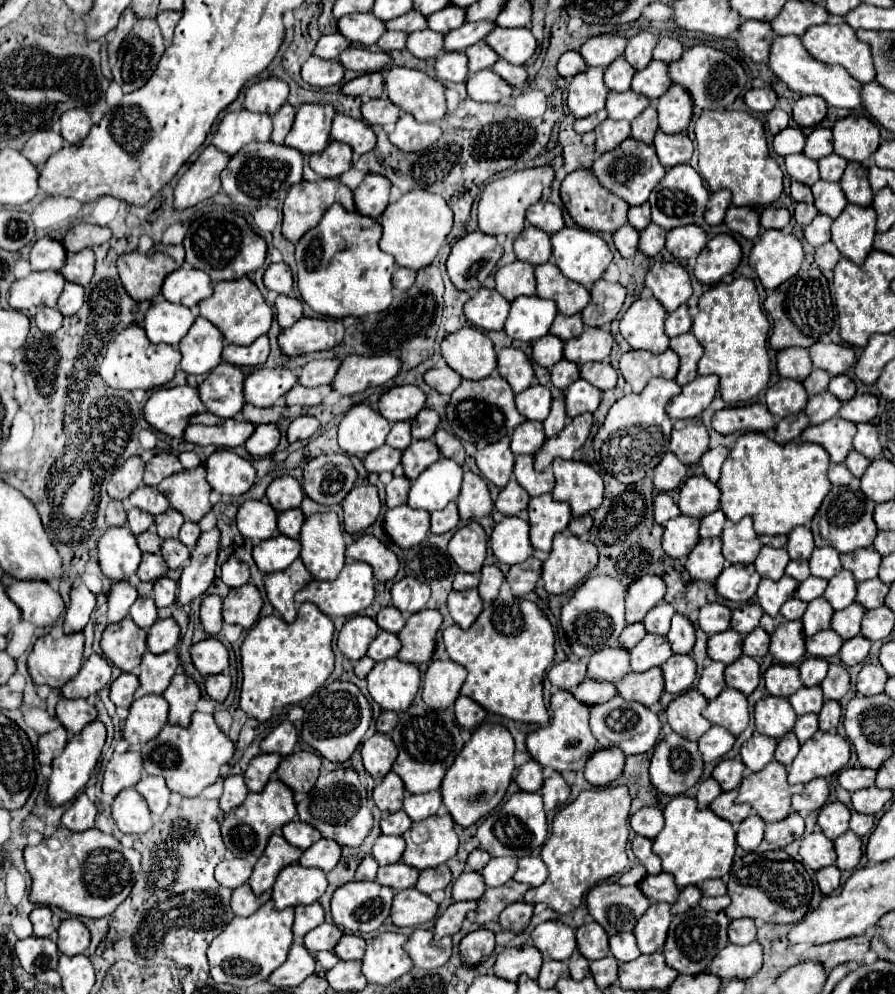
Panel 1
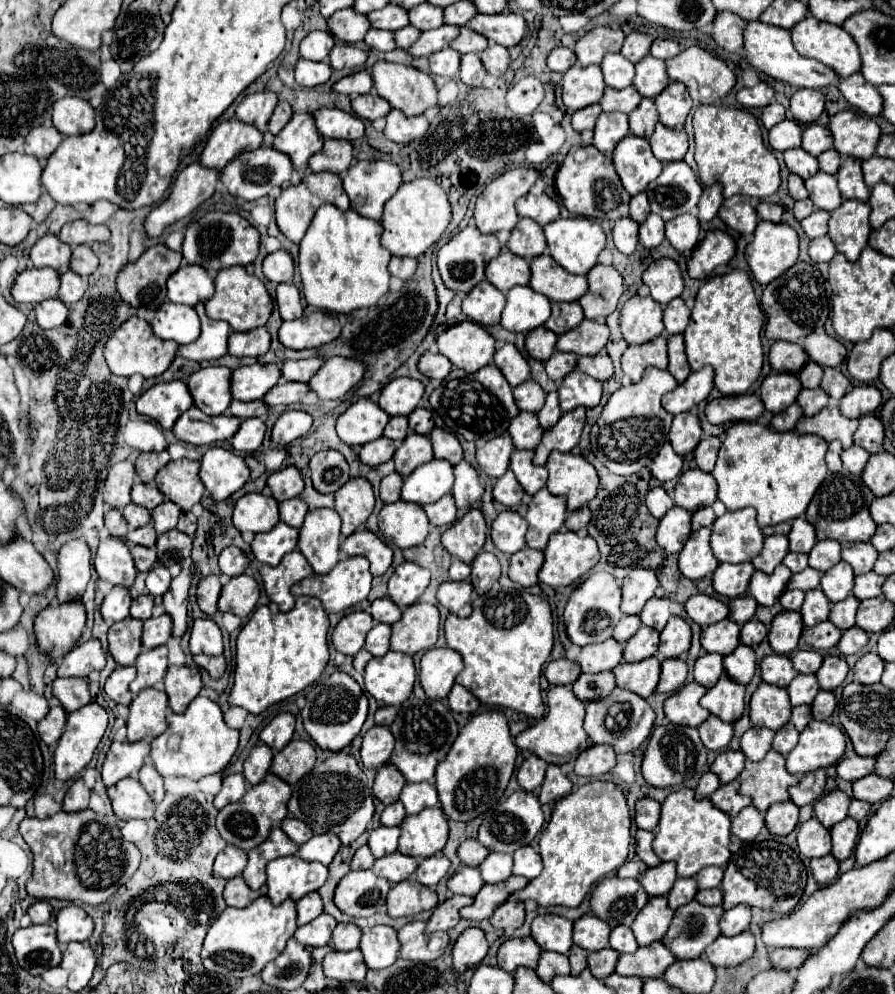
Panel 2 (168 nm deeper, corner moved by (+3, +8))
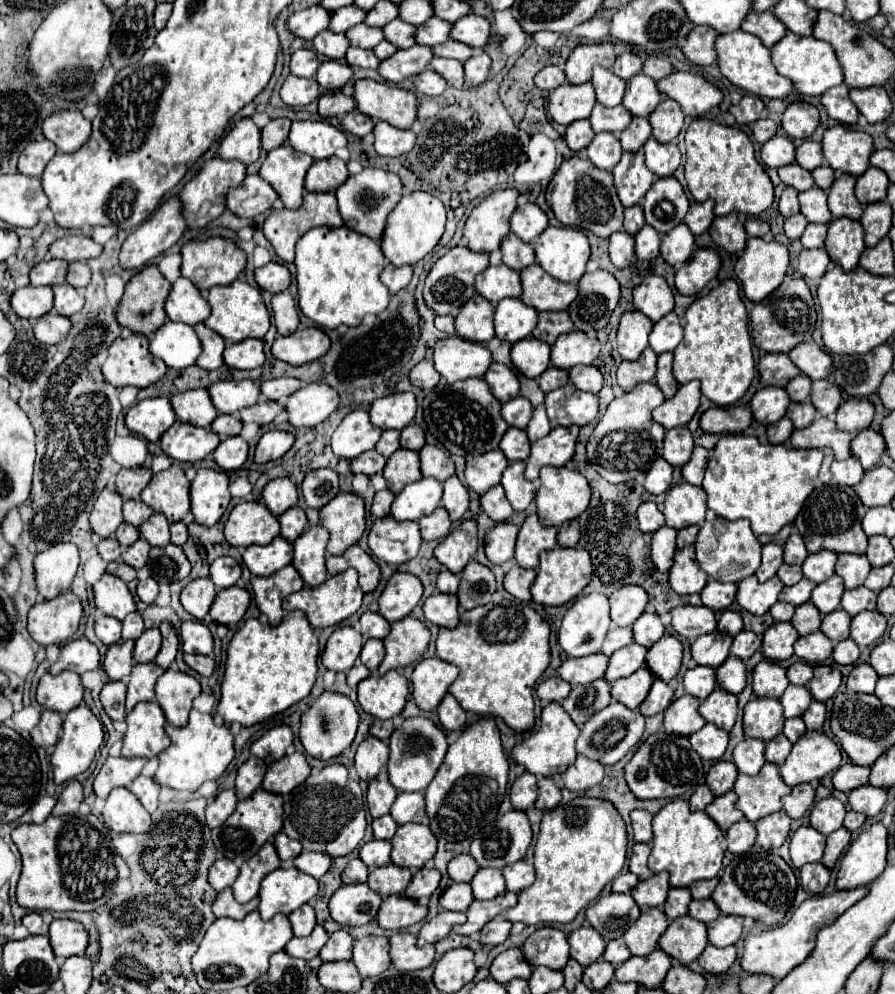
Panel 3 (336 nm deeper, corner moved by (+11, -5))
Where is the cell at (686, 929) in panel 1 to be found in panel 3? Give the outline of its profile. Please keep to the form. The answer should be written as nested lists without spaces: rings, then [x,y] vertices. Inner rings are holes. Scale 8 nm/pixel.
[[[681,916],[669,922],[669,928],[659,938],[659,948],[681,966],[689,966],[693,960],[697,960],[705,946],[707,926],[691,916]]]

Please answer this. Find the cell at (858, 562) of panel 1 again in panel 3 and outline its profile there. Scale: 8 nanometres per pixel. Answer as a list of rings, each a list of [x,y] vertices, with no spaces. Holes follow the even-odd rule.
[[[839,554],[835,566],[835,572],[843,578],[847,590],[863,586],[865,578],[869,576],[869,570],[871,564],[865,554]]]

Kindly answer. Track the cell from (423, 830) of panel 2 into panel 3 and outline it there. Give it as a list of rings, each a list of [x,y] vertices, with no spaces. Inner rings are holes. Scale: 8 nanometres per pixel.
[[[403,824],[397,828],[397,834],[391,838],[393,852],[391,862],[401,868],[423,868],[437,852],[437,838],[425,824]]]

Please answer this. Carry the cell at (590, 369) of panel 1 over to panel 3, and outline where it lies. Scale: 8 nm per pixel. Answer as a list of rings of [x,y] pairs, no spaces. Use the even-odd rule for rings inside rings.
[[[573,366],[569,370],[569,382],[583,392],[597,394],[603,386],[603,376],[595,366]]]

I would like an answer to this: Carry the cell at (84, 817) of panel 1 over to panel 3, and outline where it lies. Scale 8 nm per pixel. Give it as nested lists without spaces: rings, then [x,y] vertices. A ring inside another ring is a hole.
[[[71,780],[65,790],[61,792],[55,808],[53,808],[53,814],[55,816],[63,816],[63,814],[75,814],[79,810],[79,804],[83,802],[83,788],[77,780]]]

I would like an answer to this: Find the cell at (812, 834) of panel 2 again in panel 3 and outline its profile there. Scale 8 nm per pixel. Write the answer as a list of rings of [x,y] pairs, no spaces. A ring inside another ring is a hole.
[[[801,826],[791,838],[791,860],[797,868],[809,862],[819,862],[825,848],[825,836],[811,826]]]

